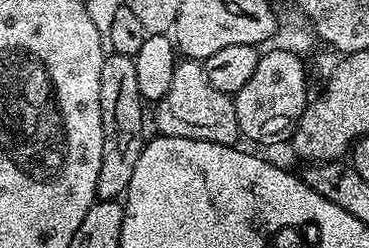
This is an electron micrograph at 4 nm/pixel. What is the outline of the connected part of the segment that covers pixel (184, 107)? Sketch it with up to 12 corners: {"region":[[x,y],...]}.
{"region":[[197,60],[178,61],[160,95],[166,138],[237,146],[232,97]]}

